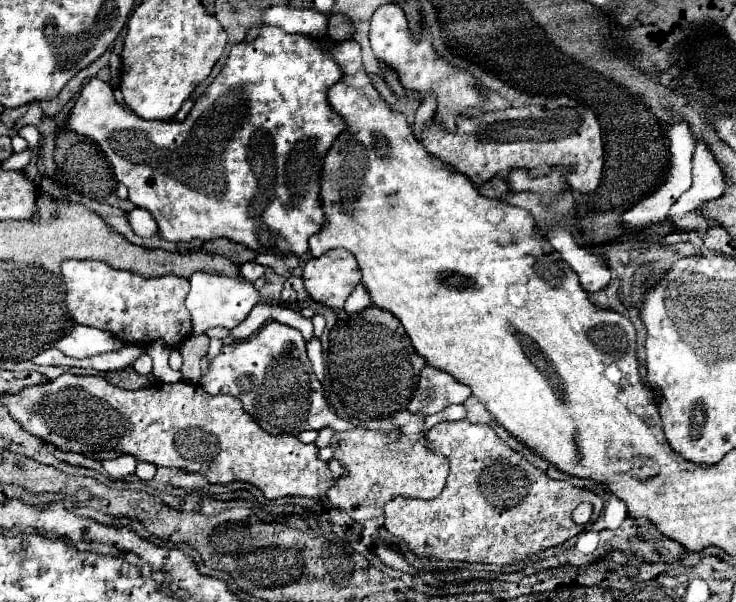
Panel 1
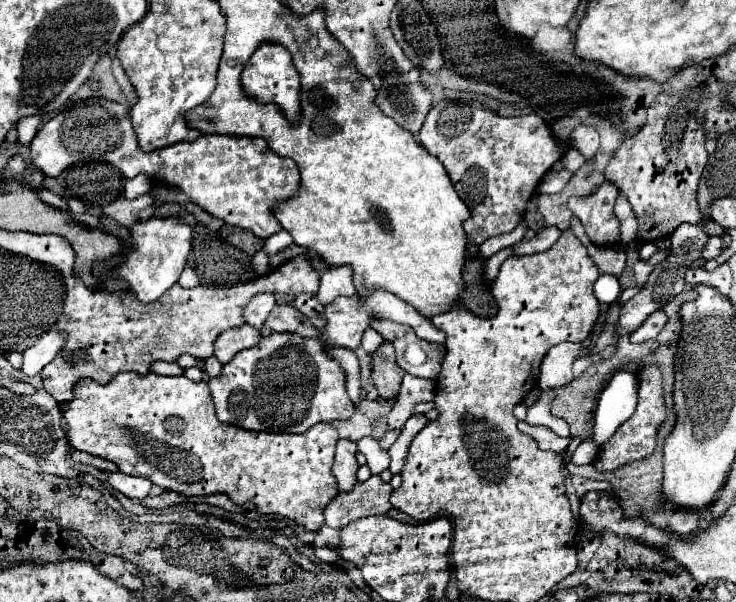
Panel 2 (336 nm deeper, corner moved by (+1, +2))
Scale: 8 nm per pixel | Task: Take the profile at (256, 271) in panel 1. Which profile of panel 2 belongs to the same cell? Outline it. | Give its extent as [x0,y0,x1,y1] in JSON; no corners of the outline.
[242,294,276,328]

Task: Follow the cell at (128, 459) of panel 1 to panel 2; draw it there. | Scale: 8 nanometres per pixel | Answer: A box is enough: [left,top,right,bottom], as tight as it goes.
[108,472,152,500]

